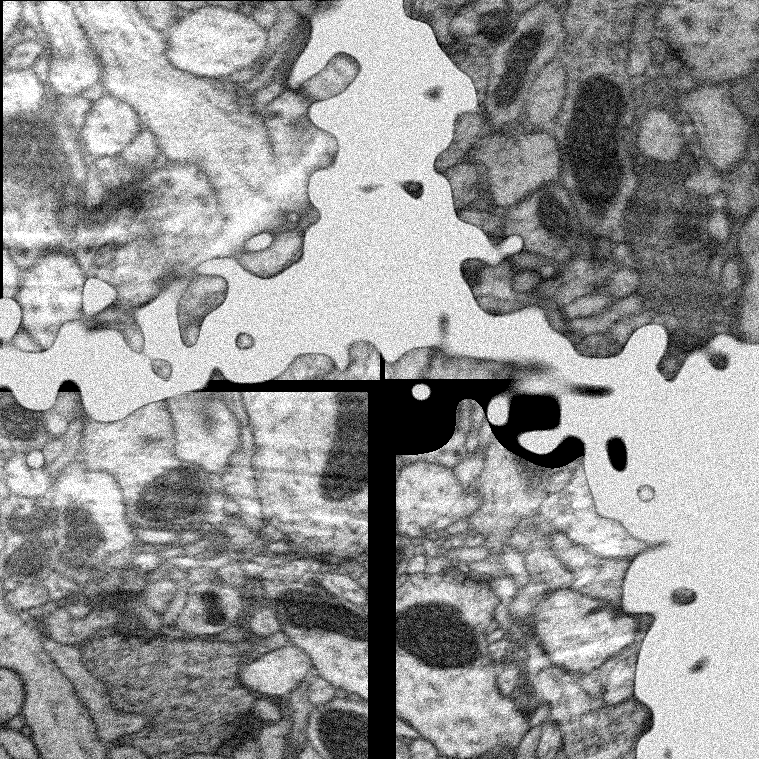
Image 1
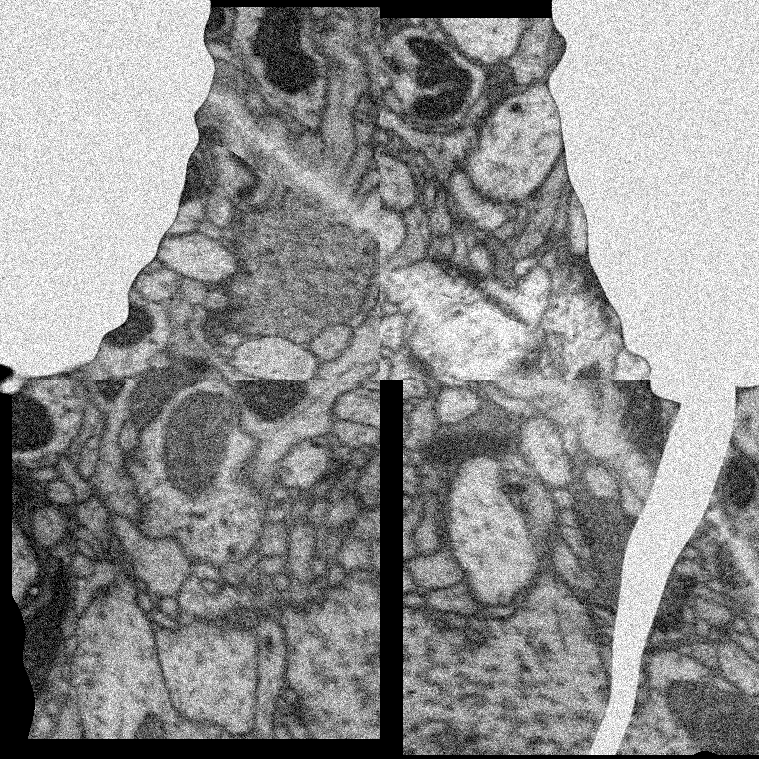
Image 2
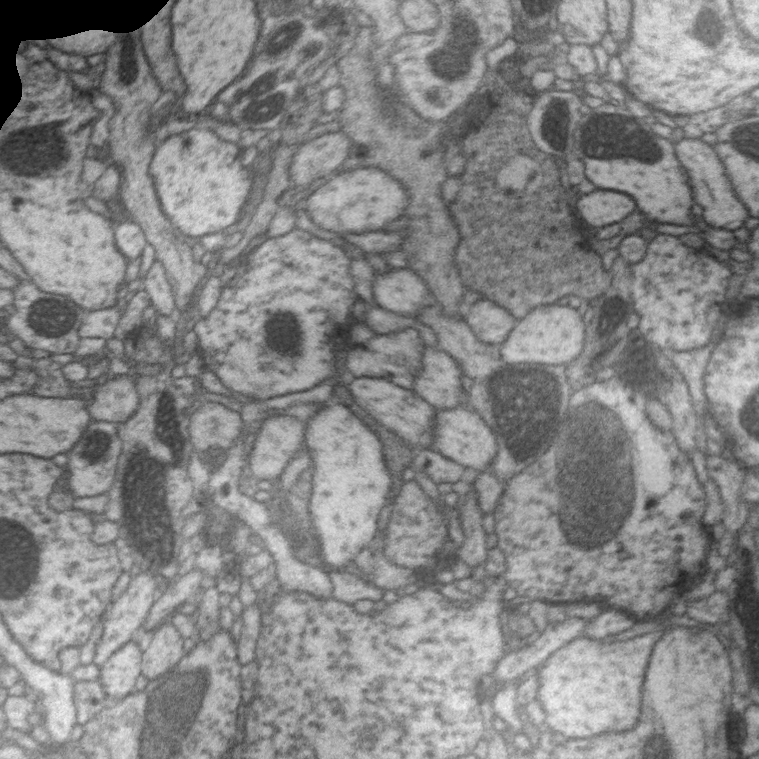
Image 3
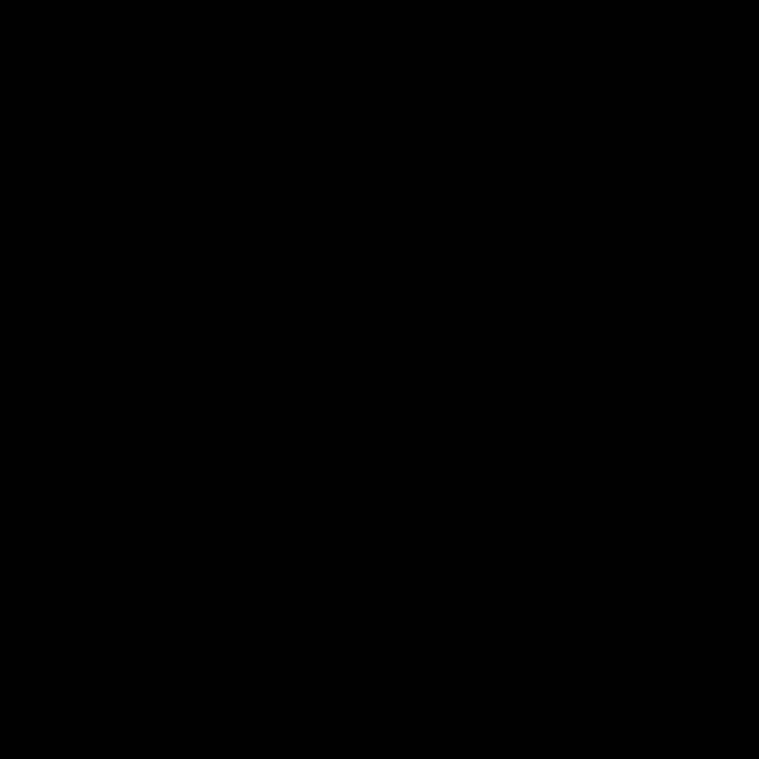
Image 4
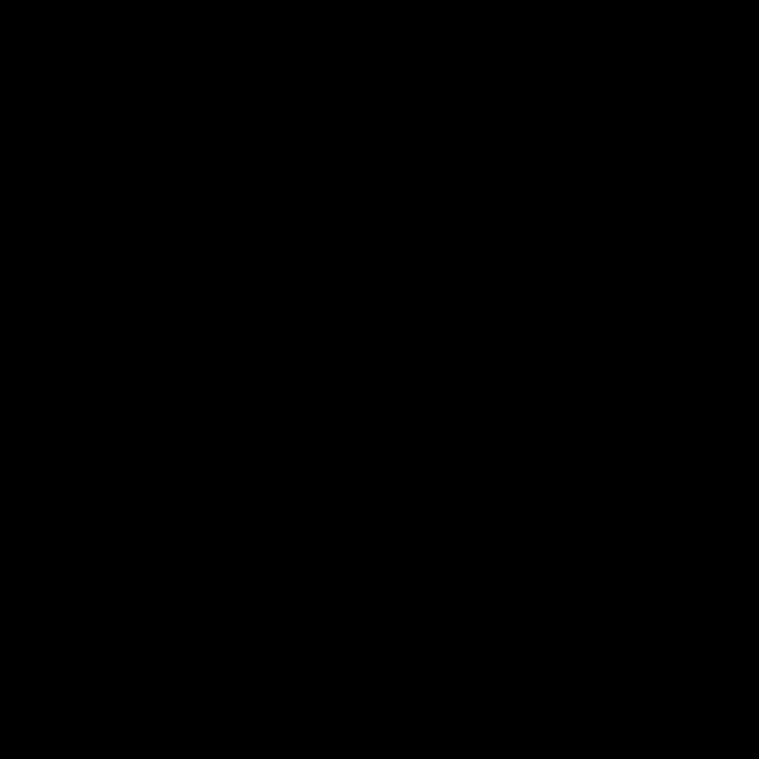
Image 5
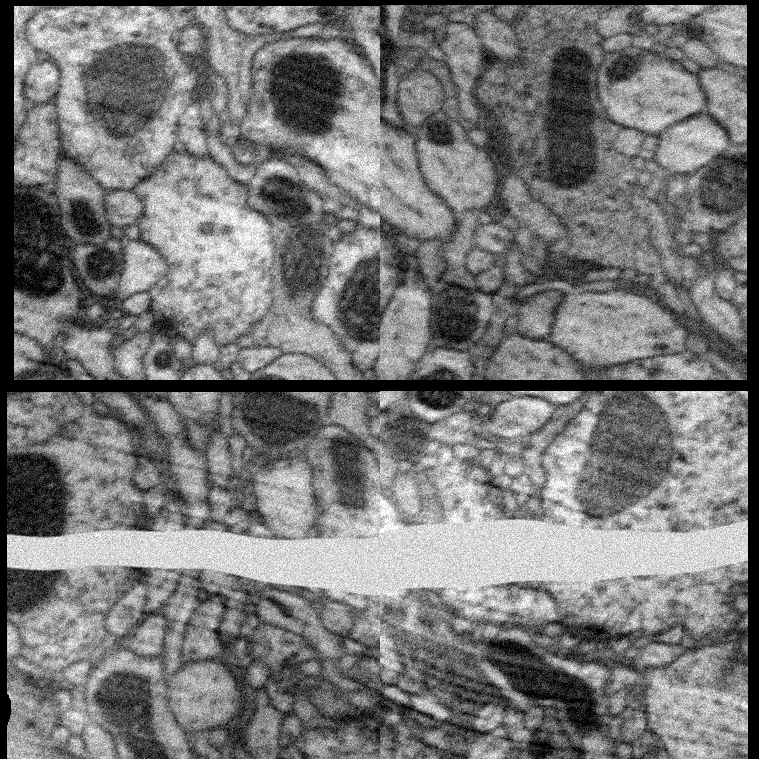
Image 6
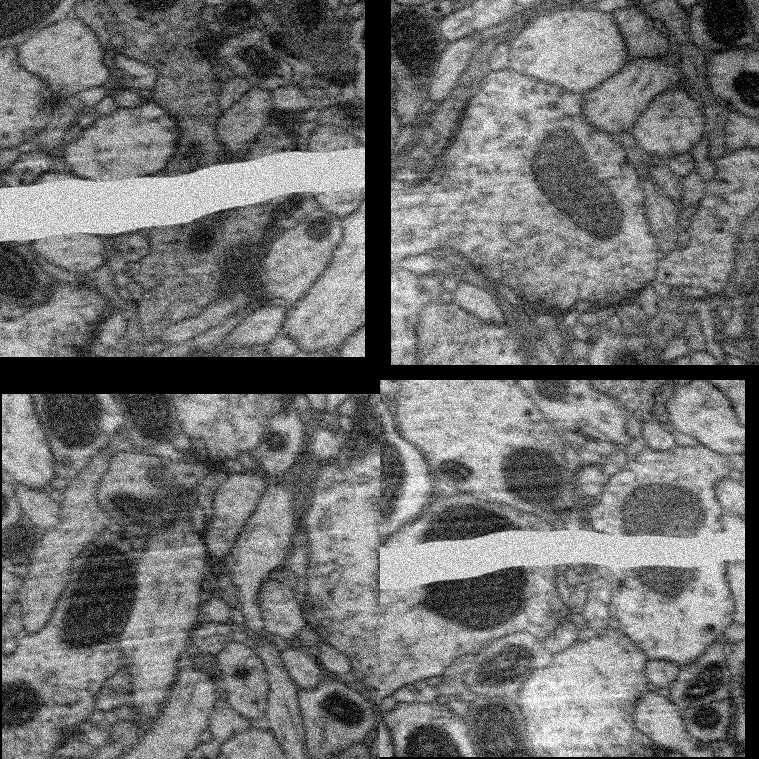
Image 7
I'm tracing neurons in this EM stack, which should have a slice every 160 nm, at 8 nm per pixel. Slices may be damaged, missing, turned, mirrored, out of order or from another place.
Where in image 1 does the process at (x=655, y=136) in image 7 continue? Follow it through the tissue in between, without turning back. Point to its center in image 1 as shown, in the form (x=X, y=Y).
(x=110, y=122)

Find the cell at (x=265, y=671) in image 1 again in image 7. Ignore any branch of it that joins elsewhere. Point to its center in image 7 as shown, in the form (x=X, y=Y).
(x=79, y=250)

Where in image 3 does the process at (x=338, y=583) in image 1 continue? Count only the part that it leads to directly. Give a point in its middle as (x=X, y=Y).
(x=712, y=192)

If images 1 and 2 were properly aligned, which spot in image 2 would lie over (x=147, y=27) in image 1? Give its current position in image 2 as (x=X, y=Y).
(x=340, y=355)

